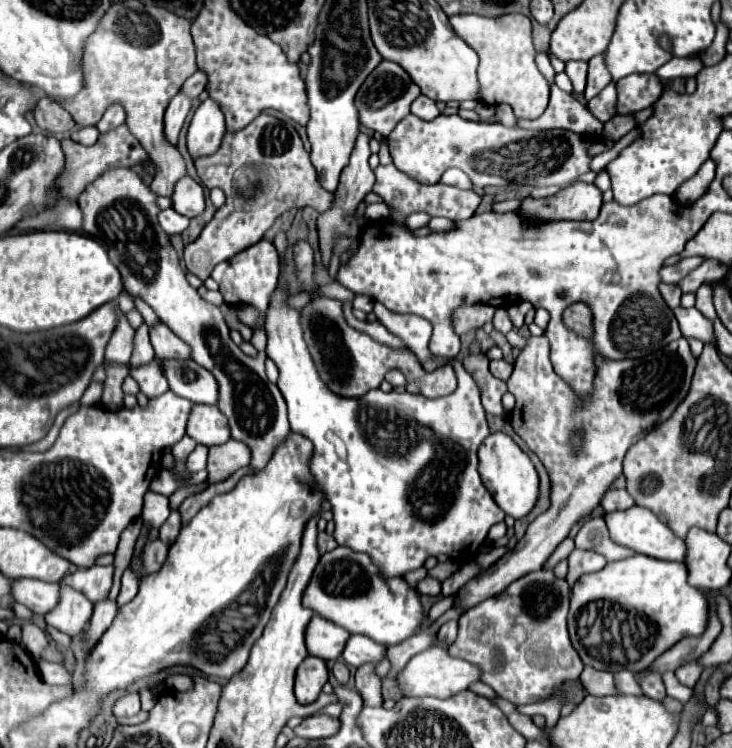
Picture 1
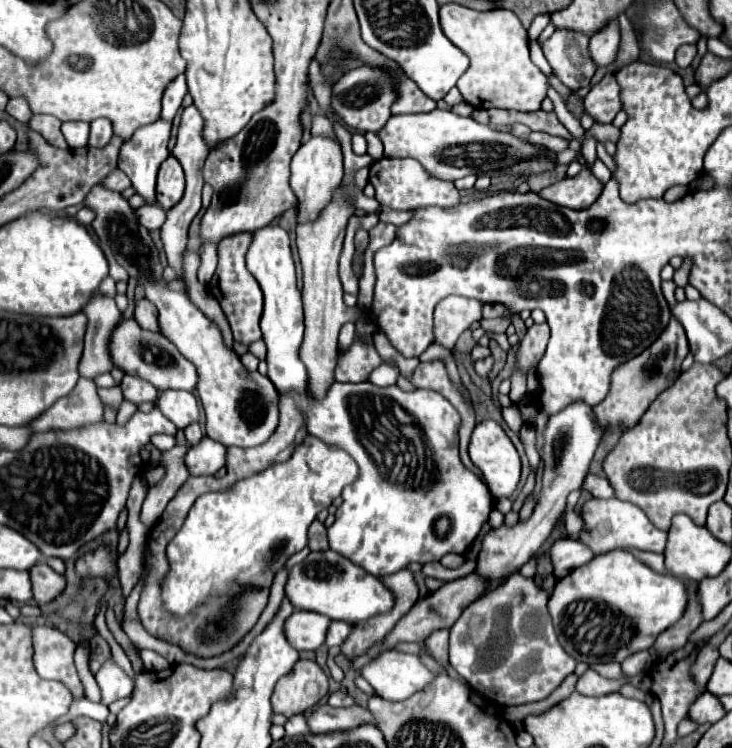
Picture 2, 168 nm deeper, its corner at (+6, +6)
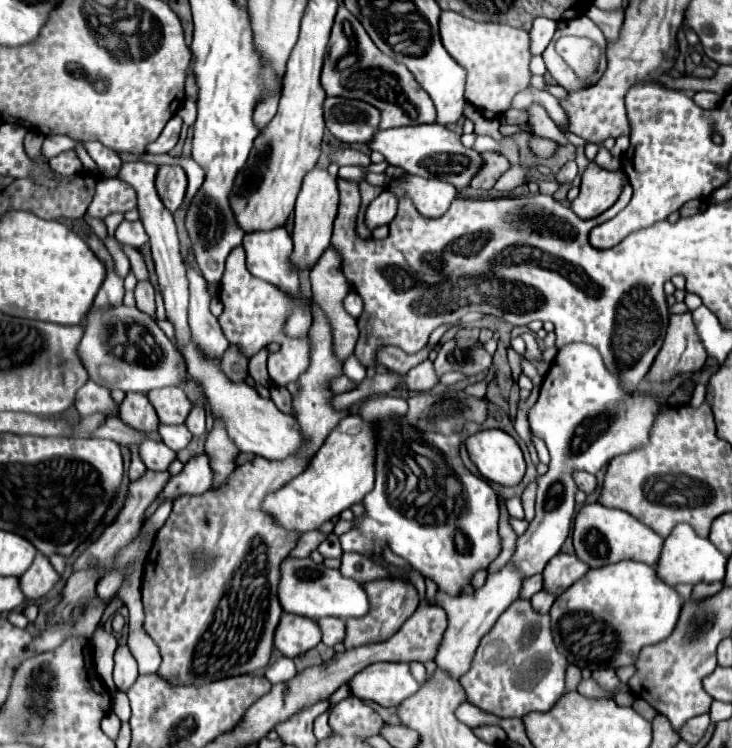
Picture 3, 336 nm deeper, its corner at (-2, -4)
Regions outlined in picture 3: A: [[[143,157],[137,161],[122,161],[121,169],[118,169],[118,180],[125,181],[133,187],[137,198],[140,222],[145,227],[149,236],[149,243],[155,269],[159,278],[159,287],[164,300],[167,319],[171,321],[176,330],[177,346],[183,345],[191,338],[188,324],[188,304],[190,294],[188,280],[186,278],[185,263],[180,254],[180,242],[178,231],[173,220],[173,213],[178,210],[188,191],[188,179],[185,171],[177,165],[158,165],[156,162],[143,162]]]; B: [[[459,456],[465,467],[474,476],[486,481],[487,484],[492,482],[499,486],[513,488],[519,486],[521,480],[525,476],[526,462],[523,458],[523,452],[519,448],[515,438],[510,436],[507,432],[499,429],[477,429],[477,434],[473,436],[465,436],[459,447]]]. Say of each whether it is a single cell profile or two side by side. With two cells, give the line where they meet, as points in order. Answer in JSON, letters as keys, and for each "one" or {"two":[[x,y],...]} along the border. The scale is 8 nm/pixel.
{"A":{"two":[[160,165],[156,172],[155,187],[160,201],[172,213]]},"B":{"two":[[464,440],[463,443],[470,461],[491,482]]}}

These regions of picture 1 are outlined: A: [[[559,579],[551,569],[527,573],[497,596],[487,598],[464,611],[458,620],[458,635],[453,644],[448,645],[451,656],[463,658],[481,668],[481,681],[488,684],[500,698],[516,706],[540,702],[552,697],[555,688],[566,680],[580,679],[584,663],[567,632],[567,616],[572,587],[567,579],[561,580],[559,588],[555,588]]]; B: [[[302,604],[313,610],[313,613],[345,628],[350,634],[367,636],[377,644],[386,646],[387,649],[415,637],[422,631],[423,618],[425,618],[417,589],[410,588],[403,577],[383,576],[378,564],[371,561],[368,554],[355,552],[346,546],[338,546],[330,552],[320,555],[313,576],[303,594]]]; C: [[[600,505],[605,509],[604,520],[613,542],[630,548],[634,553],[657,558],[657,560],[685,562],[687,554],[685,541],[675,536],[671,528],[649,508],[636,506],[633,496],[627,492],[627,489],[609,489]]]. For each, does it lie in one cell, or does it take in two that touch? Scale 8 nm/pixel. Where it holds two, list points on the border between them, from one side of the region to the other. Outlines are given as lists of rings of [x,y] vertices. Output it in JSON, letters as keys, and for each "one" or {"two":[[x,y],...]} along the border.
{"A":"one","B":"one","C":{"two":[[635,505],[626,509],[605,513]]}}

